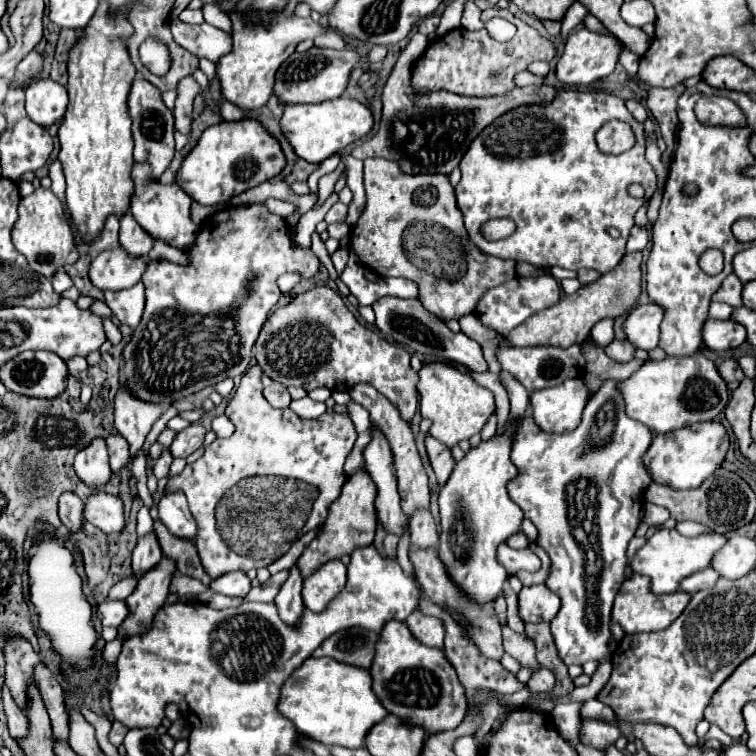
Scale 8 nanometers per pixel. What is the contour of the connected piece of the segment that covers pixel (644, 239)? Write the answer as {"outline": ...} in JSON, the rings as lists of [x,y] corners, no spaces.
{"outline":[[[632,227],[628,243],[626,243],[626,255],[642,251],[646,247],[646,243],[648,243],[648,231],[646,231],[646,227]]]}

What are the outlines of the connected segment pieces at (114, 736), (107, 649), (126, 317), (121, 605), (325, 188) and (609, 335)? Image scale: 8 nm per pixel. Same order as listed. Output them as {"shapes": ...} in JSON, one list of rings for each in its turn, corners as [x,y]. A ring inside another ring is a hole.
{"shapes":[[[[112,721],[112,731],[110,731],[110,741],[118,747],[124,741],[124,735],[128,733],[128,729],[124,725],[120,725],[118,721]]],[[[118,635],[116,639],[112,639],[112,641],[108,641],[108,643],[104,645],[104,651],[102,651],[104,659],[106,659],[108,663],[114,663],[116,657],[118,657],[118,653],[120,653],[120,647],[122,647],[122,637]]],[[[142,281],[136,283],[132,289],[122,291],[108,291],[104,293],[106,305],[112,309],[112,313],[118,317],[120,323],[136,329],[142,313],[144,313],[144,285]]],[[[106,599],[98,605],[98,619],[102,621],[102,625],[110,625],[110,627],[120,627],[124,623],[124,619],[128,617],[128,605],[124,601],[112,601]]],[[[336,169],[334,173],[324,175],[324,177],[318,181],[318,193],[320,193],[320,201],[318,201],[318,205],[322,205],[324,199],[334,191],[334,183],[338,181],[338,177],[340,177],[340,169]]],[[[602,319],[602,321],[598,321],[598,323],[592,327],[590,337],[594,339],[596,345],[606,347],[606,345],[614,339],[614,329],[612,329],[612,325],[614,325],[614,319]]]]}

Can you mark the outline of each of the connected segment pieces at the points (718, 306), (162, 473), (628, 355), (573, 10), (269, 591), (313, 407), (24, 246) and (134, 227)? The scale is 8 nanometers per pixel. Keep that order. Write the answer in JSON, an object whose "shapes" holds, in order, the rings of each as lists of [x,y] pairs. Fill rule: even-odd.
{"shapes":[[[[710,303],[710,317],[712,319],[728,319],[734,309],[726,303]]],[[[165,448],[159,459],[154,462],[153,473],[158,480],[168,476],[173,460],[174,458],[172,457],[169,449]]],[[[614,339],[604,351],[606,351],[606,355],[612,357],[614,361],[618,361],[618,363],[626,363],[626,361],[632,359],[634,347],[632,347],[628,341],[618,341],[618,339]]],[[[574,1],[574,3],[568,7],[568,11],[566,11],[564,19],[562,19],[562,37],[568,37],[568,33],[570,33],[576,25],[582,23],[582,19],[586,17],[586,13],[588,13],[586,7],[584,7],[582,3]]],[[[280,571],[280,573],[272,575],[260,587],[252,587],[252,591],[248,593],[251,601],[263,603],[273,602],[276,593],[280,590],[280,585],[286,581],[286,575],[288,575],[288,571]]],[[[304,397],[304,399],[292,401],[290,403],[290,409],[296,415],[300,415],[302,419],[314,419],[314,417],[320,417],[326,411],[326,405],[324,403],[318,403],[318,401],[312,401],[310,397]]],[[[40,187],[30,197],[24,197],[20,201],[18,215],[20,217],[12,231],[12,243],[28,259],[28,265],[36,273],[52,279],[58,269],[62,269],[64,265],[74,265],[78,261],[78,249],[74,243],[72,229],[68,227],[68,219],[62,211],[62,203],[50,189]]],[[[124,213],[120,217],[120,245],[132,257],[148,257],[154,241],[152,237],[132,219],[132,213]]]]}

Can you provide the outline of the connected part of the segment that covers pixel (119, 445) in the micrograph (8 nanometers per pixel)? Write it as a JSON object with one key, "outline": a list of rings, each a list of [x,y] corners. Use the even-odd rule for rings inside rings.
{"outline":[[[110,435],[106,439],[106,445],[108,445],[112,473],[118,473],[122,467],[130,465],[132,457],[130,457],[130,451],[128,451],[128,443],[120,435]]]}

